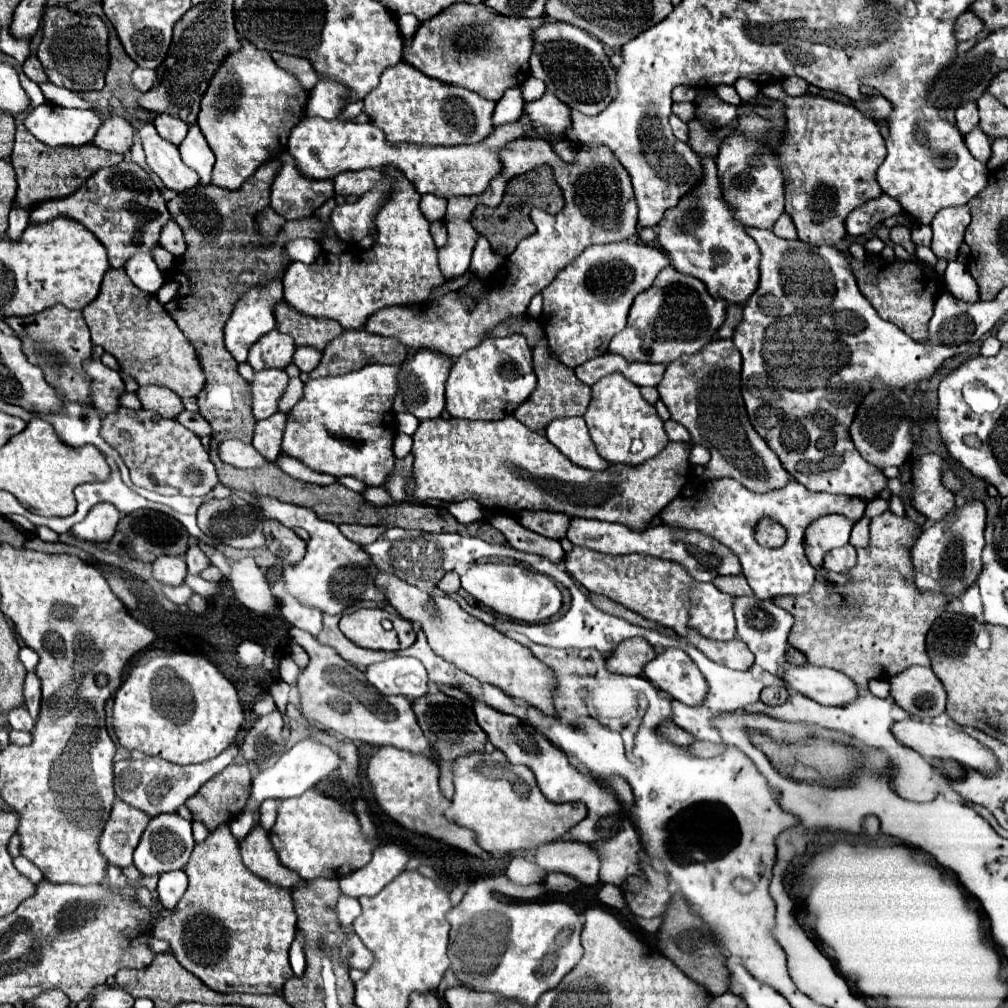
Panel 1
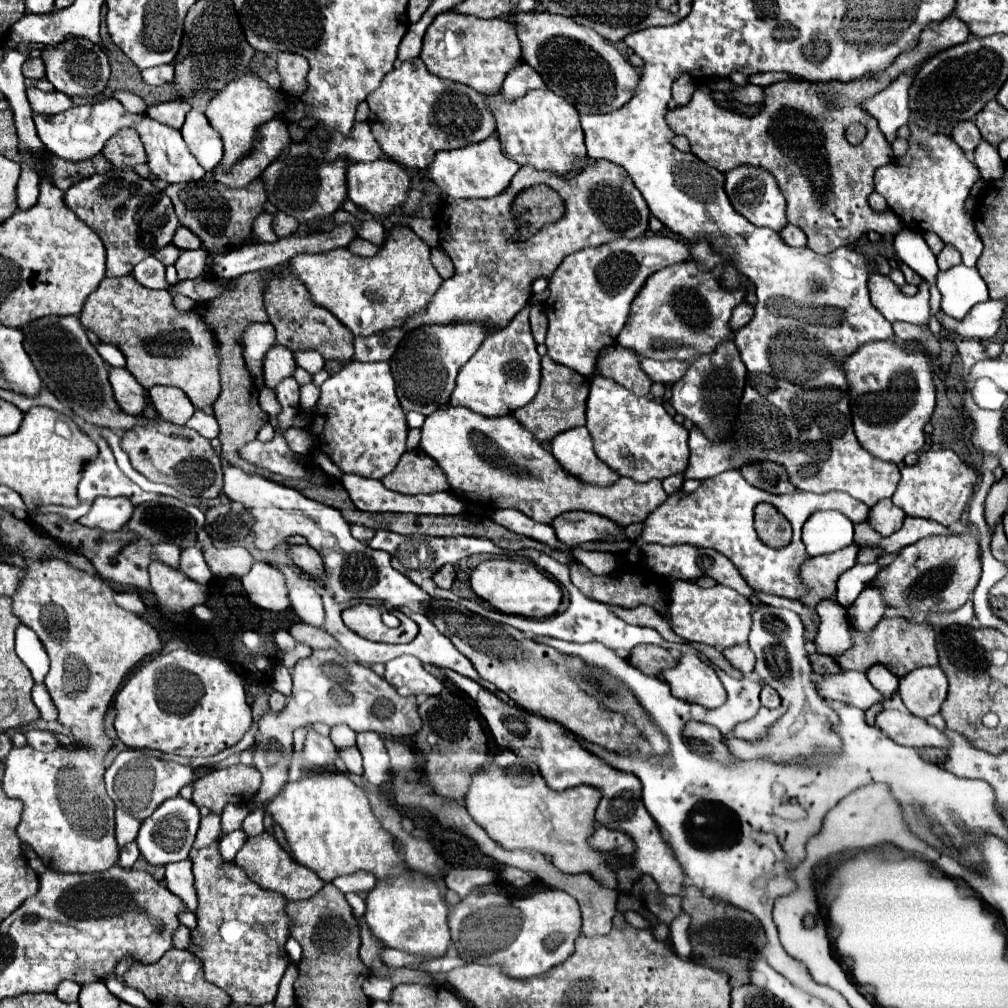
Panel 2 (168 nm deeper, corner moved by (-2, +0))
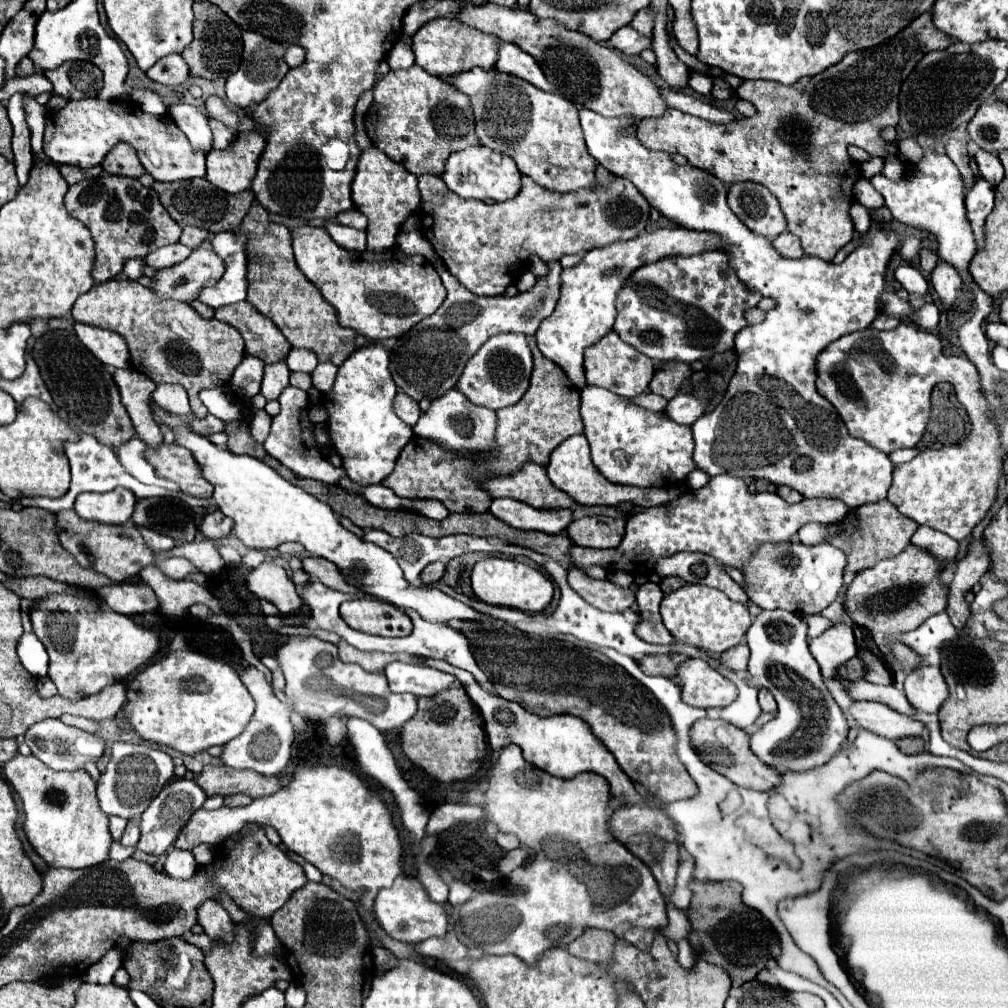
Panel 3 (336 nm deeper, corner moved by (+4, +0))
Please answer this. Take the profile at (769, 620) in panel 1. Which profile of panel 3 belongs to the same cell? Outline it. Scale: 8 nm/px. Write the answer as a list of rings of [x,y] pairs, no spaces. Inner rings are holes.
[[[762,610],[754,624],[748,628],[746,634],[748,646],[750,646],[750,664],[748,664],[748,672],[752,674],[752,678],[756,680],[756,686],[760,688],[768,688],[772,692],[772,696],[778,702],[778,716],[776,720],[770,720],[768,724],[764,724],[762,728],[754,730],[750,736],[750,748],[754,750],[754,754],[766,762],[772,764],[780,770],[812,770],[816,766],[826,764],[844,744],[846,736],[848,736],[848,722],[846,716],[842,714],[840,706],[836,704],[836,700],[830,696],[818,662],[814,660],[814,656],[810,654],[808,648],[808,624],[806,618],[802,614],[796,612],[784,612],[784,610]]]

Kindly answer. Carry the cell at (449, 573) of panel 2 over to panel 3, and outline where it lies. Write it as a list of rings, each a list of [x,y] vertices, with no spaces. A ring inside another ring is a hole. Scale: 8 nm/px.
[[[434,562],[434,564],[428,564],[428,566],[422,570],[420,578],[422,578],[422,582],[424,582],[426,586],[430,586],[430,584],[438,582],[438,580],[442,578],[442,574],[444,574],[444,564],[442,564],[442,562]]]

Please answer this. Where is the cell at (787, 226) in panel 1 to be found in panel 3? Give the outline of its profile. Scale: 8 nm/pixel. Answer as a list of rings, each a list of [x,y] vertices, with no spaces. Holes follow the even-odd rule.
[[[790,232],[780,234],[772,244],[780,256],[786,256],[786,258],[802,258],[804,256],[804,250],[800,246],[798,236],[794,236]]]

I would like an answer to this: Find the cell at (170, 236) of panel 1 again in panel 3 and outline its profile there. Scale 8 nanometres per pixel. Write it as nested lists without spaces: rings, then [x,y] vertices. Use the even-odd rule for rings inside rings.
[[[184,226],[182,230],[182,236],[180,236],[180,242],[188,248],[198,248],[204,240],[208,238],[208,232],[204,228],[196,228],[196,226]]]

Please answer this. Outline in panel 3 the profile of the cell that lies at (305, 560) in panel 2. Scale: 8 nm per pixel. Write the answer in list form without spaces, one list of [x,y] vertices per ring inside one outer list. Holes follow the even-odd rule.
[[[302,558],[302,566],[308,574],[312,574],[314,578],[318,578],[322,584],[334,588],[334,590],[340,590],[340,592],[350,592],[350,594],[356,594],[356,596],[366,596],[362,590],[354,588],[352,584],[348,584],[342,576],[342,572],[338,572],[338,566],[334,566],[330,560],[324,560],[324,558]]]

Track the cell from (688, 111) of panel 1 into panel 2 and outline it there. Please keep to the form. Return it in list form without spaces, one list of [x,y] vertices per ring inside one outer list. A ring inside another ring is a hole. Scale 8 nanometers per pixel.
[[[680,76],[672,86],[672,96],[674,96],[676,106],[686,106],[690,102],[694,90],[696,90],[696,84],[692,82],[692,78],[690,76]]]

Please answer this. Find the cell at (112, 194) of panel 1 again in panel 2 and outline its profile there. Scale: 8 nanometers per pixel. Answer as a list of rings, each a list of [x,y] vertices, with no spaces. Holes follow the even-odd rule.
[[[114,168],[114,170],[108,170],[106,174],[96,174],[96,176],[84,178],[78,184],[74,184],[72,188],[66,190],[64,202],[82,222],[86,222],[102,238],[102,242],[106,246],[106,254],[108,254],[106,276],[110,276],[110,278],[130,274],[132,268],[140,260],[144,260],[148,256],[154,256],[160,248],[168,246],[172,242],[172,236],[174,236],[176,228],[180,226],[170,198],[162,190],[156,190],[150,180],[138,176],[134,170],[116,170]]]

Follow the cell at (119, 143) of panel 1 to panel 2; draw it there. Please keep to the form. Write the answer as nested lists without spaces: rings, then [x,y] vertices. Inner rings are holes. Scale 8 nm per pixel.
[[[122,128],[108,144],[104,146],[102,154],[116,166],[116,168],[134,168],[146,162],[146,152],[142,140],[136,130]]]

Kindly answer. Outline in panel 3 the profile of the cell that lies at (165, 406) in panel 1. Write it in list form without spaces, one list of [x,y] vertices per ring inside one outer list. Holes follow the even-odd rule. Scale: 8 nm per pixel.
[[[158,384],[156,390],[152,392],[152,400],[162,406],[164,410],[178,414],[178,416],[188,416],[190,414],[190,404],[188,404],[188,394],[182,386],[178,384]]]

